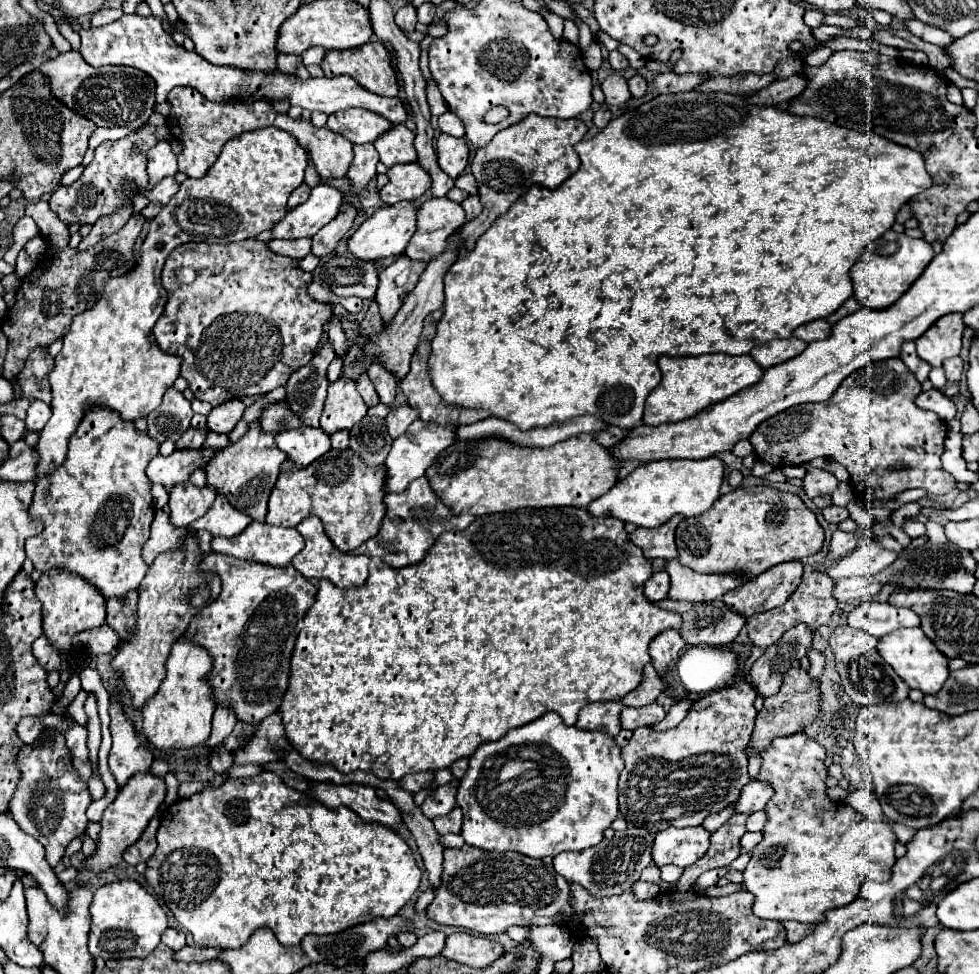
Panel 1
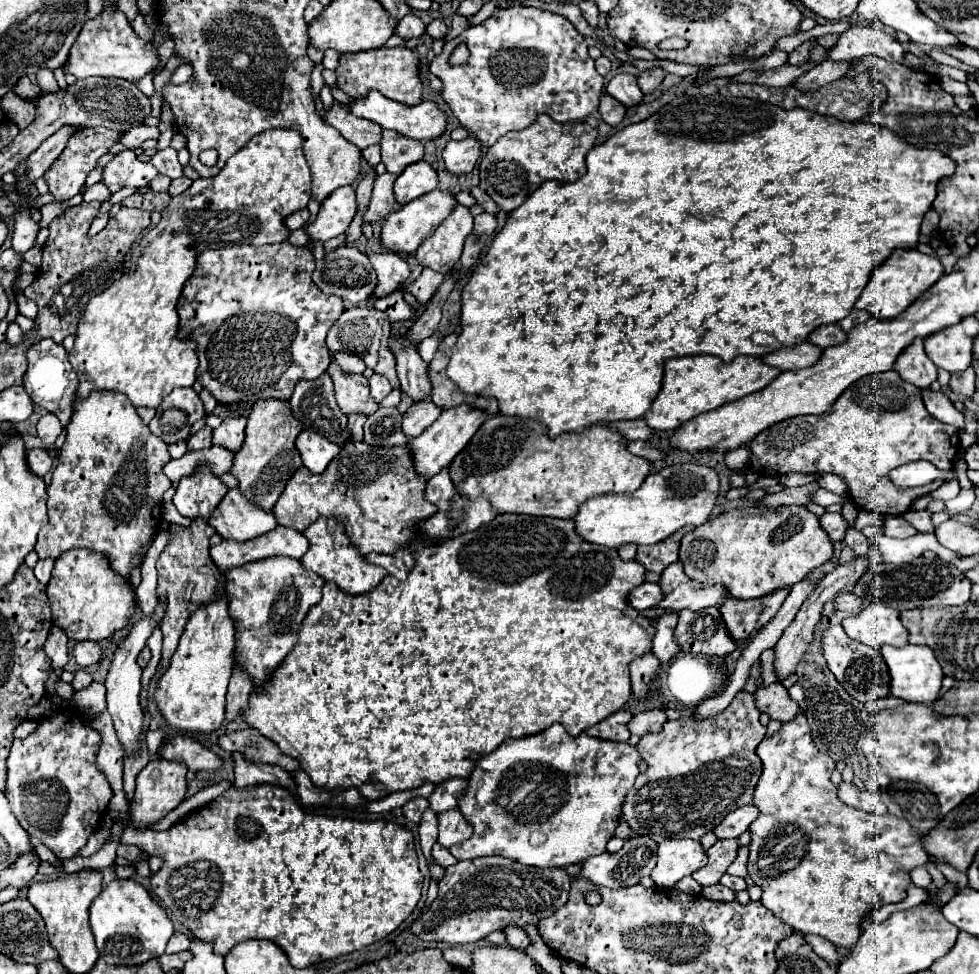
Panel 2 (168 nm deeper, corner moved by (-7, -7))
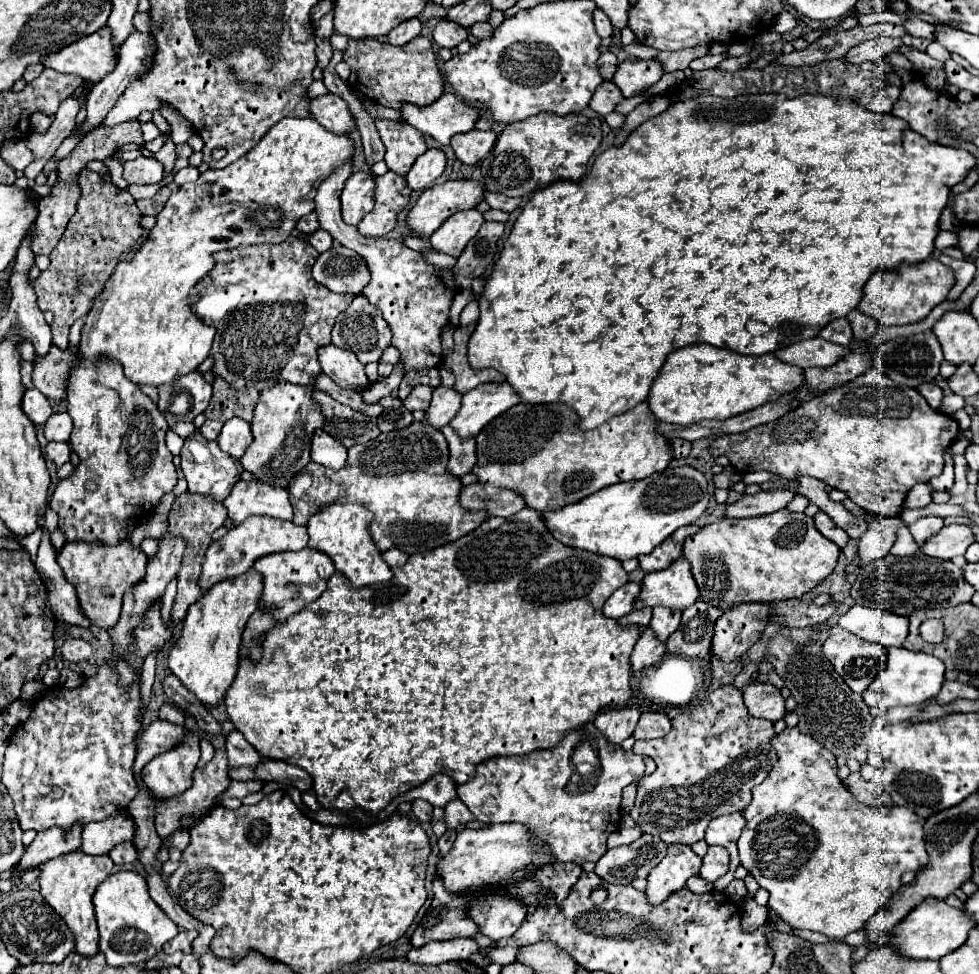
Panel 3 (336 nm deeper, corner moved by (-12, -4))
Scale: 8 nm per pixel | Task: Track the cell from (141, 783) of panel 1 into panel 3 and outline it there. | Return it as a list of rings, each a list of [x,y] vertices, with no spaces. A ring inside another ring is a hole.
[[[189,731],[187,737],[171,751],[151,759],[151,763],[143,767],[141,777],[157,799],[181,795],[193,783],[191,775],[199,763],[199,757],[199,733]]]

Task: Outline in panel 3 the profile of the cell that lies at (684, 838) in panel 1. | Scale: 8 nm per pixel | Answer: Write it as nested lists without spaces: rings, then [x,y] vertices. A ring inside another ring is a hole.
[[[669,845],[667,855],[647,875],[647,903],[661,905],[669,895],[683,889],[687,879],[697,875],[701,857],[697,857],[687,845]]]

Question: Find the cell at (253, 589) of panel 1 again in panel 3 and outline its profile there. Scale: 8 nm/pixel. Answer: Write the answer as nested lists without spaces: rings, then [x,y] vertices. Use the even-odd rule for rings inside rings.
[[[309,547],[297,553],[285,551],[285,553],[265,555],[255,561],[253,569],[263,575],[263,587],[265,587],[259,607],[273,607],[271,613],[277,621],[285,621],[287,617],[299,613],[307,603],[315,601],[325,591],[329,577],[335,573],[333,561],[331,559],[327,561],[325,553],[319,553]]]

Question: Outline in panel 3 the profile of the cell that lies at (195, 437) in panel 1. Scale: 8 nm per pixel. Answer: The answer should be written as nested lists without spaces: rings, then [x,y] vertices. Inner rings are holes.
[[[207,419],[203,425],[201,425],[201,433],[203,433],[203,437],[205,439],[209,439],[209,441],[213,441],[213,439],[217,439],[217,435],[219,435],[219,431],[221,431],[221,427],[223,427],[223,423],[221,421],[211,421],[211,419]]]

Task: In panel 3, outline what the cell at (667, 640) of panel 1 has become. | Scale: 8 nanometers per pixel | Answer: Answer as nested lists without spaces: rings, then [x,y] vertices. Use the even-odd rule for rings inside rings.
[[[653,607],[653,619],[649,627],[657,633],[661,641],[667,641],[669,635],[679,627],[681,623],[681,611],[665,609],[665,607]]]

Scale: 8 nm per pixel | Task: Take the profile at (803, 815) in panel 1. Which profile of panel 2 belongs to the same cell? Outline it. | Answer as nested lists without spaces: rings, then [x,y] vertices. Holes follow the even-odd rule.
[[[805,711],[798,714],[798,718],[782,724],[778,734],[762,740],[756,754],[760,756],[764,770],[752,800],[752,804],[760,808],[760,816],[750,826],[752,842],[748,874],[754,884],[762,888],[762,904],[796,932],[816,934],[830,940],[834,946],[852,948],[860,934],[862,916],[880,904],[902,902],[912,884],[910,870],[928,862],[918,832],[902,818],[892,814],[876,816],[866,810],[850,808],[838,800],[838,788],[830,782],[836,762],[816,750]]]

